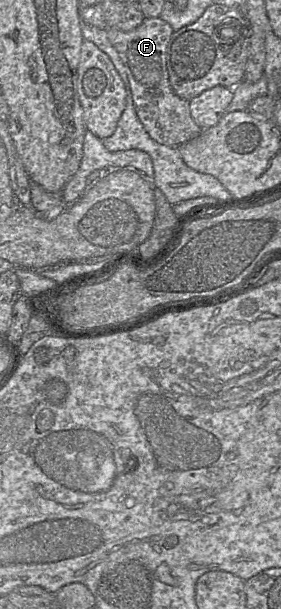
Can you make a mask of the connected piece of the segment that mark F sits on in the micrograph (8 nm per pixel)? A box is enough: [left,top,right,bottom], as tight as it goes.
[106,17,202,147]

